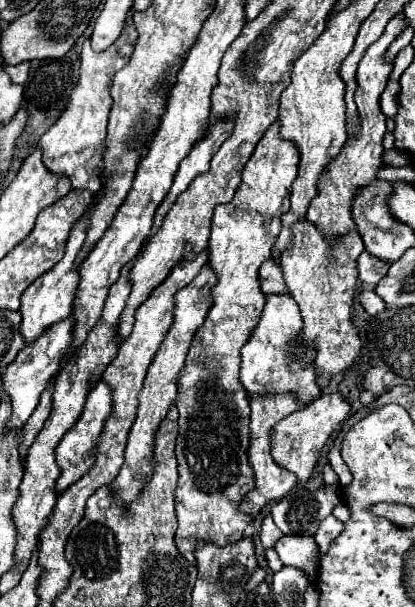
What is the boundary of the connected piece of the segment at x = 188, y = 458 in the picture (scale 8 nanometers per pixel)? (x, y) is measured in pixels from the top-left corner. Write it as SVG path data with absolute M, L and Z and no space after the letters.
M278 123L270 125L270 129L260 139L246 167L242 169L242 183L236 189L236 195L230 203L218 205L212 217L212 233L210 233L210 261L214 275L218 277L216 285L210 289L212 307L206 315L204 325L196 331L190 353L186 357L186 367L178 379L178 439L176 439L176 457L178 457L178 489L176 489L176 515L178 515L178 531L176 531L176 547L180 555L188 563L196 563L194 551L200 543L216 543L220 547L228 543L236 543L242 539L244 529L252 521L248 515L238 511L242 497L254 489L254 473L248 465L248 397L240 383L240 349L248 341L254 325L258 325L266 295L260 291L258 267L264 259L270 259L272 245L280 233L280 215L288 211L290 185L296 179L298 171L298 149L284 141L278 135Z

